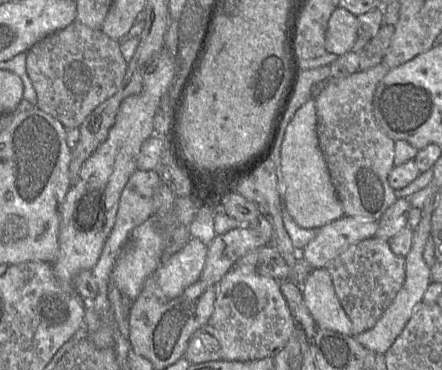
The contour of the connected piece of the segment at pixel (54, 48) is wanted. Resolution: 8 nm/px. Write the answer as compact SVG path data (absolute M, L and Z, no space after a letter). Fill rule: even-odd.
M77 20L64 29L44 37L26 54L27 72L38 98L36 107L60 121L66 129L78 128L99 104L118 91L128 65L117 40L111 39L102 29L90 28Z

